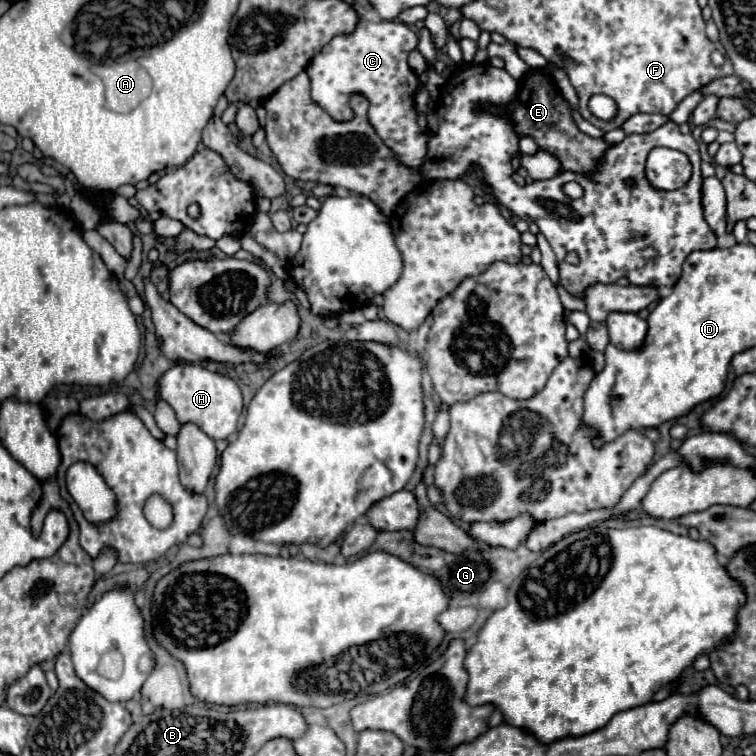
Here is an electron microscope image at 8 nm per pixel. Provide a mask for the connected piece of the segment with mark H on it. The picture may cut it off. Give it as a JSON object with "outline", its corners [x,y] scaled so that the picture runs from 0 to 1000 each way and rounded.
{"outline":[[[234,481],[213,497],[210,519],[213,526],[226,534],[239,561],[255,558],[282,582],[300,582],[311,574],[321,542],[321,524],[303,497],[279,492],[263,481]]]}

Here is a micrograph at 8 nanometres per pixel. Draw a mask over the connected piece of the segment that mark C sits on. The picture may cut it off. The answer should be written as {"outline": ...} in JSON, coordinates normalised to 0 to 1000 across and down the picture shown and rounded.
{"outline":[[[475,26],[467,45],[443,48],[406,87],[411,108],[411,130],[435,151],[440,159],[459,161],[467,156],[462,132],[454,132],[454,119],[467,119],[488,132],[488,161],[504,185],[522,201],[536,220],[557,220],[565,204],[565,177],[552,161],[549,122],[554,116],[554,101],[541,90],[538,74],[552,63],[552,45],[528,26],[509,26],[491,32]]]}

